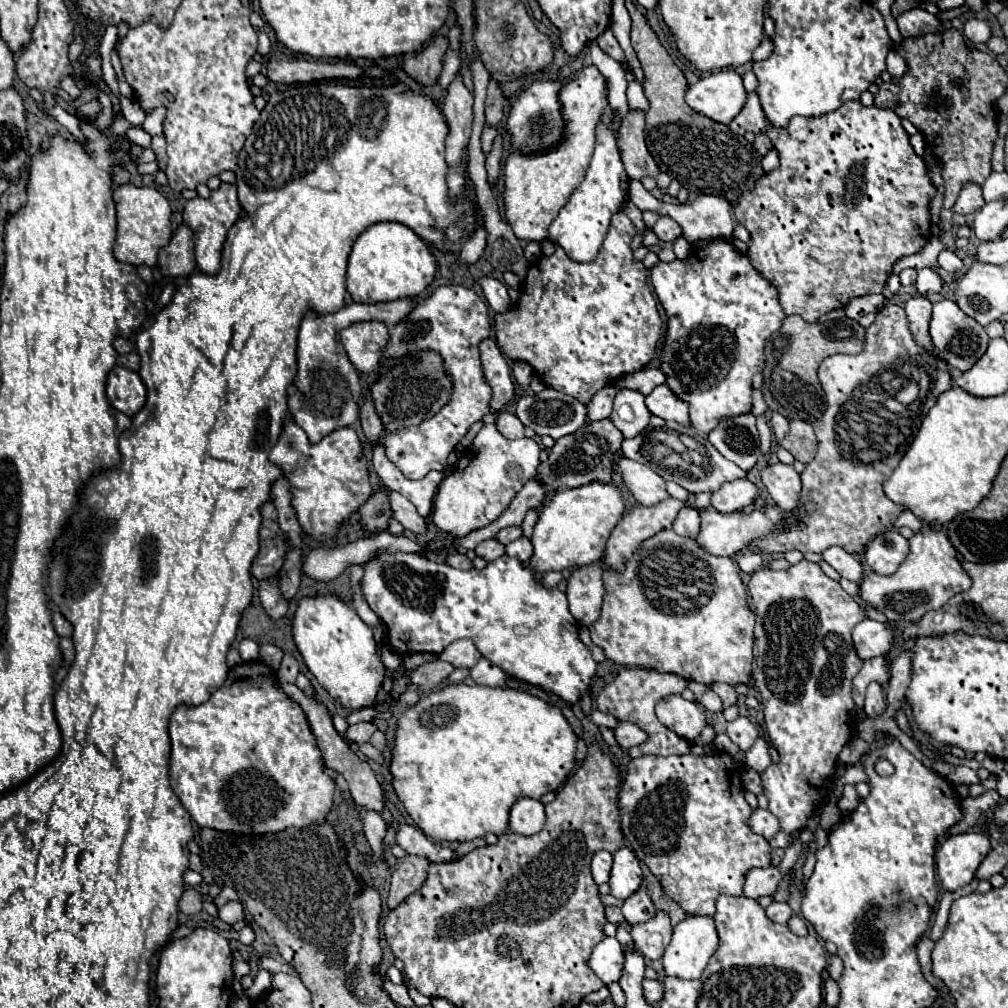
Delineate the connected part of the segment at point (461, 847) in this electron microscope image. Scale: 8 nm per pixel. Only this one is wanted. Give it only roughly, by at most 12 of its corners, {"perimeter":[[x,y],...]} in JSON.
{"perimeter":[[483,838],[461,842],[455,848],[457,858],[463,858],[479,846],[487,846]]}

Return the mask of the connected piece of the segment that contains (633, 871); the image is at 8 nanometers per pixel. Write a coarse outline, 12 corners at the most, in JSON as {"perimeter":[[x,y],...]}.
{"perimeter":[[629,848],[613,854],[611,894],[625,900],[641,888],[643,870]]}

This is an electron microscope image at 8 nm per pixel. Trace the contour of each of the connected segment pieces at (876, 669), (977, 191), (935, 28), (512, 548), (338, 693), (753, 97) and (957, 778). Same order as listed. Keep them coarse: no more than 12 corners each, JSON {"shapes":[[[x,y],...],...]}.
{"shapes":[[[883,656],[867,660],[853,678],[853,702],[863,708],[871,682],[889,680]],[[967,184],[955,202],[957,214],[977,212],[985,204],[981,186]],[[923,8],[897,18],[903,38],[941,32],[943,22]],[[521,536],[505,546],[505,554],[529,562],[531,540]],[[335,594],[303,596],[293,638],[345,708],[375,704],[371,628]],[[749,92],[743,110],[731,120],[735,134],[765,132],[767,122],[757,93]],[[957,766],[947,776],[953,784],[979,784],[975,770]]]}

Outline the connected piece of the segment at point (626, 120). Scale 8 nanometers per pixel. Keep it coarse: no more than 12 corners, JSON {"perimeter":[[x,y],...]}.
{"perimeter":[[629,110],[613,132],[627,176],[657,176],[645,114]]}

